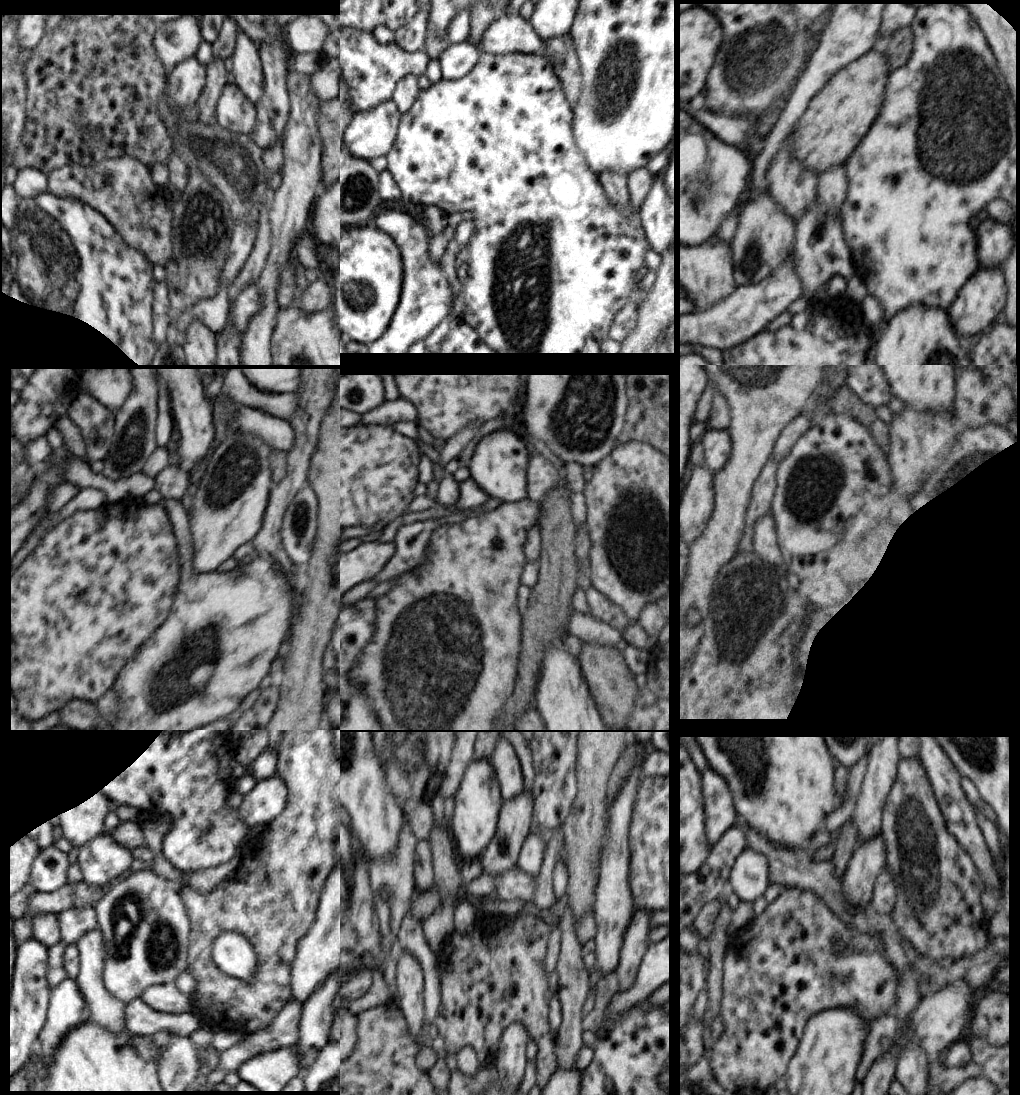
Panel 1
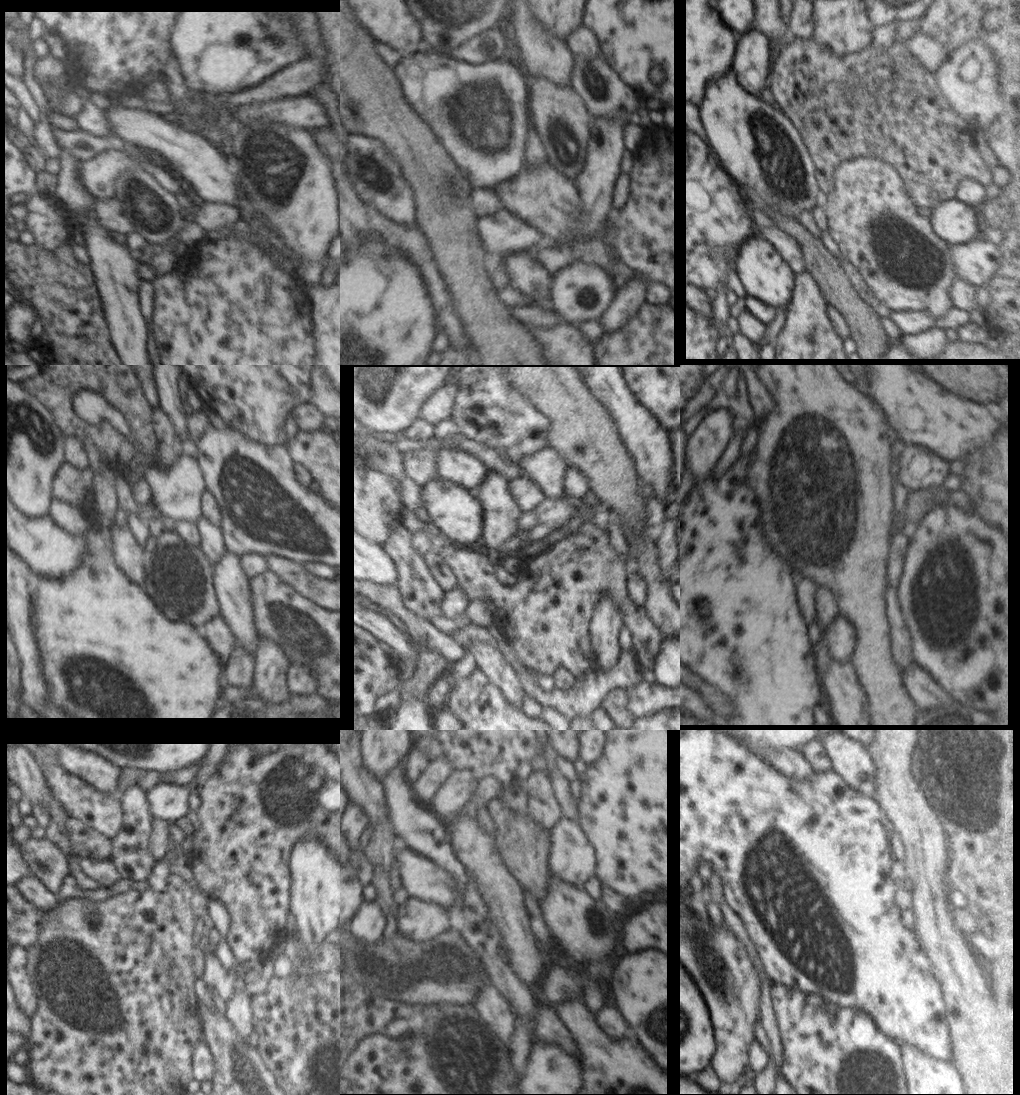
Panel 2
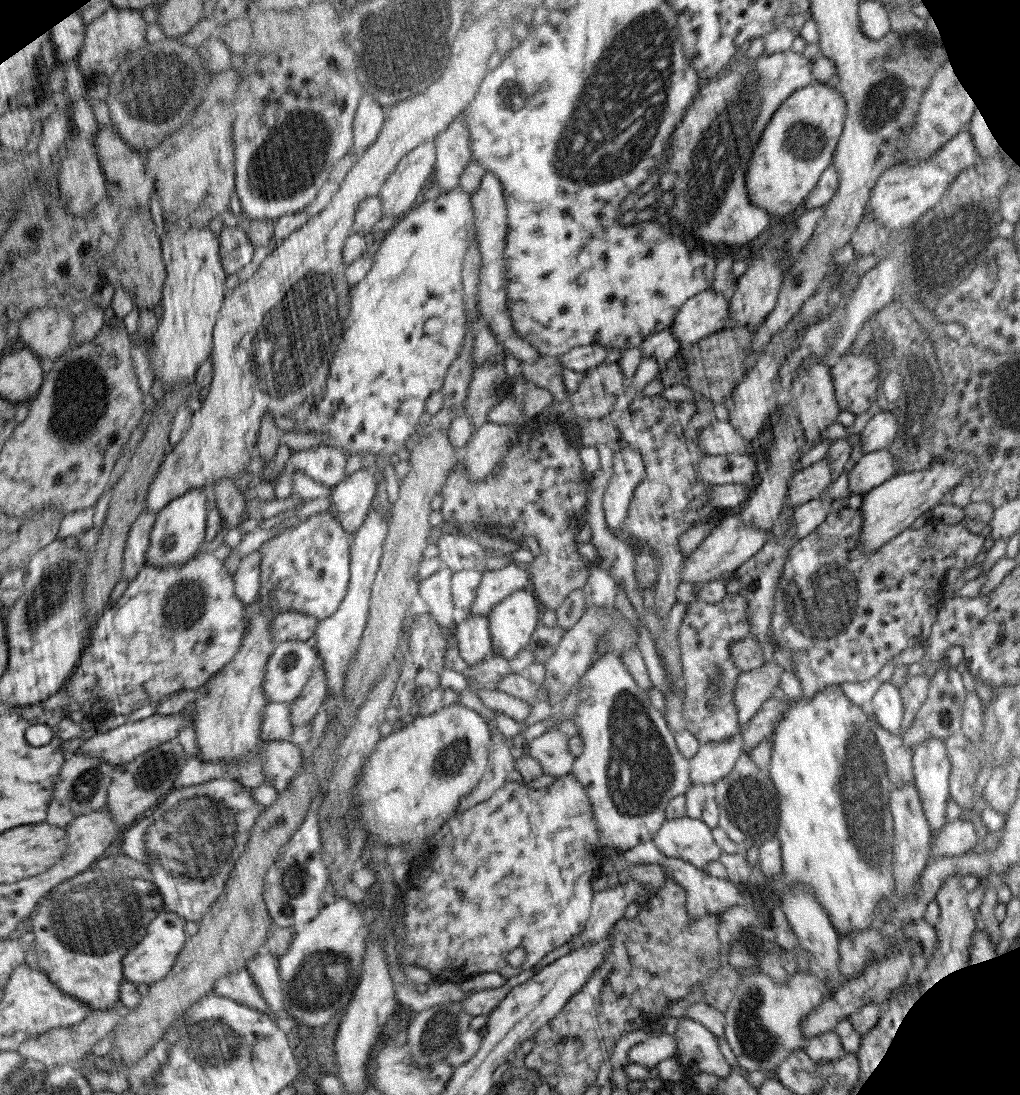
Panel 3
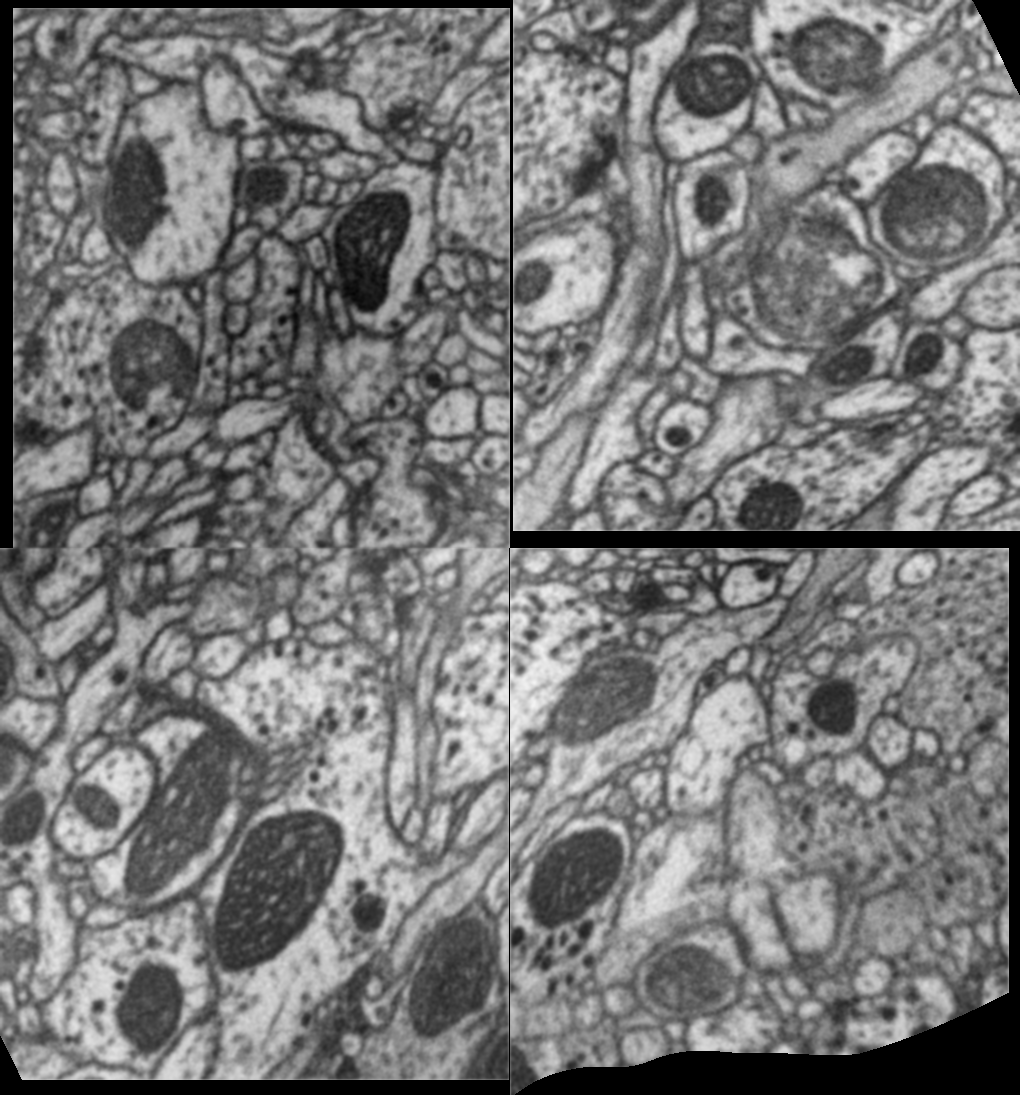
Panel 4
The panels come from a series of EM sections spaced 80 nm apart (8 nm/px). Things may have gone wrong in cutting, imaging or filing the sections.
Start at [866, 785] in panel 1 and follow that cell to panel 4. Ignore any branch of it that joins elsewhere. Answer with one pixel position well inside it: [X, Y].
[305, 223]

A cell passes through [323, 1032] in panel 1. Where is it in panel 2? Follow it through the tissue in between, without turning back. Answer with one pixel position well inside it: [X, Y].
[166, 370]

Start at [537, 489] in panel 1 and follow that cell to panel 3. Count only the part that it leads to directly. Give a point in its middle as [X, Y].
[133, 559]

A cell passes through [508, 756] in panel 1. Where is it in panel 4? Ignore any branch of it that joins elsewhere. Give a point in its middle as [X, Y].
[499, 413]

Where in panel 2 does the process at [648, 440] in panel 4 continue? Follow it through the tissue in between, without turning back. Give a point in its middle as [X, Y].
[527, 274]

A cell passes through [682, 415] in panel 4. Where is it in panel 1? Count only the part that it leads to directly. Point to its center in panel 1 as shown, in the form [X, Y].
[360, 392]

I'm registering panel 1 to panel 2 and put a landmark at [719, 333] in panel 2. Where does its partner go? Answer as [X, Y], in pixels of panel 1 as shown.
[418, 481]

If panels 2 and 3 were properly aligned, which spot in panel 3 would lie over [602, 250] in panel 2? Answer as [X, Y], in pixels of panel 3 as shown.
[237, 681]

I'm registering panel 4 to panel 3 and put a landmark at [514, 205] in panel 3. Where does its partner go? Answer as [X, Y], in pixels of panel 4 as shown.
[378, 800]

